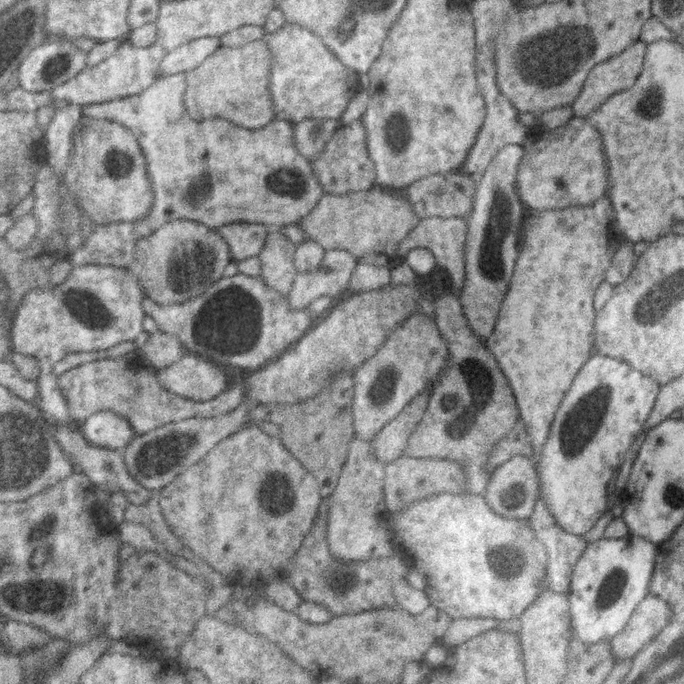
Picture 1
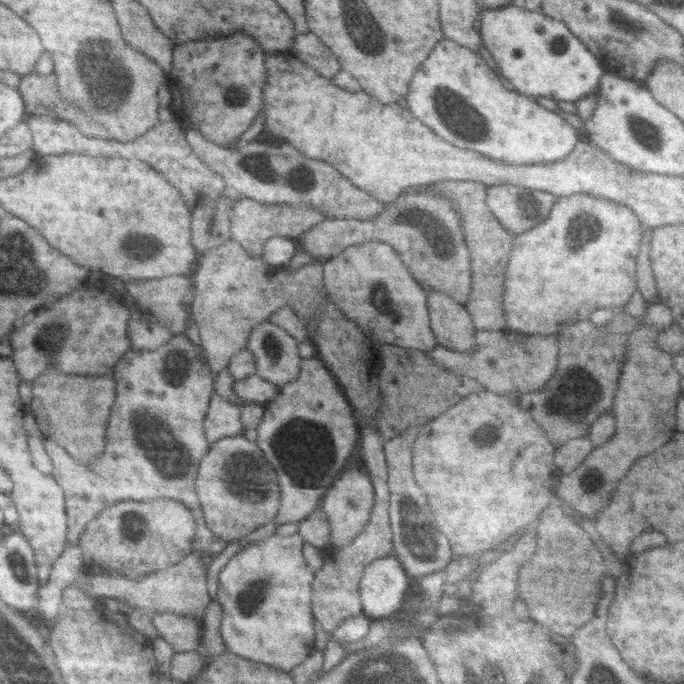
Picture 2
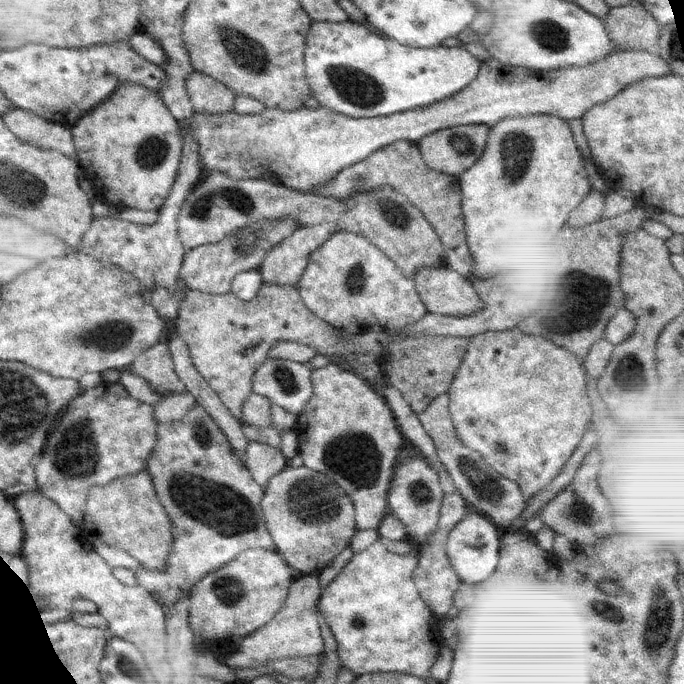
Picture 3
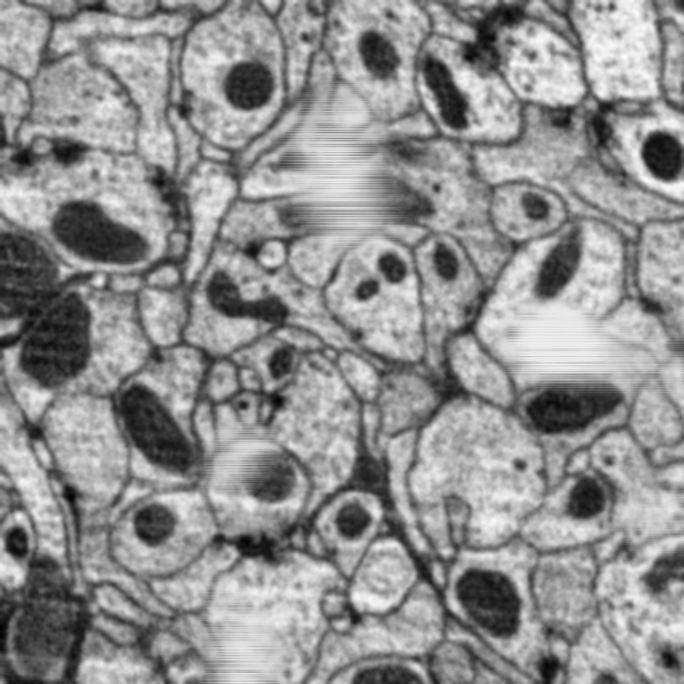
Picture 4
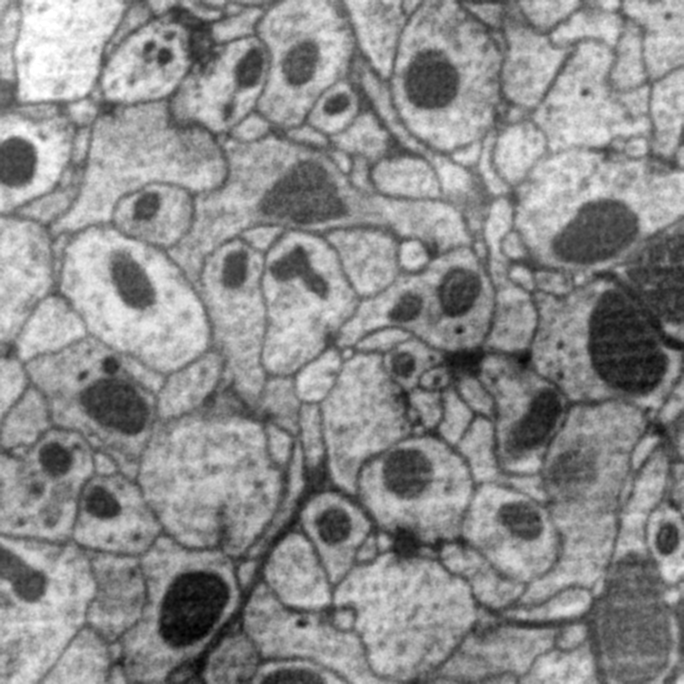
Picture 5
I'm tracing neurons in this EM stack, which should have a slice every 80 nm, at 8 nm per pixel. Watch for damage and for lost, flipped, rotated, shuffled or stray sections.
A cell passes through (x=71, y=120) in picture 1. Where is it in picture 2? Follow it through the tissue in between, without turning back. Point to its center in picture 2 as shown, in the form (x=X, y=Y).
(x=181, y=589)

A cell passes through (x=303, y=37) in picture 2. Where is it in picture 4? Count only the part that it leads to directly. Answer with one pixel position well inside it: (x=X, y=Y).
(x=288, y=170)

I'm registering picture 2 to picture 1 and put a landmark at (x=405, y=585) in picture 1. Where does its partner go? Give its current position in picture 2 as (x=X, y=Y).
(x=592, y=326)

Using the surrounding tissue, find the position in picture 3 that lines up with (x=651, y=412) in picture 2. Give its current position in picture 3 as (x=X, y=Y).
(x=654, y=285)

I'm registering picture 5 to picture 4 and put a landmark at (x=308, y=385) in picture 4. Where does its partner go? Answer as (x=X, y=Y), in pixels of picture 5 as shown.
(x=375, y=385)

